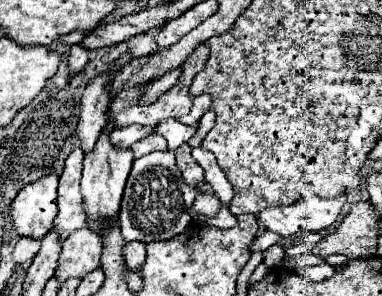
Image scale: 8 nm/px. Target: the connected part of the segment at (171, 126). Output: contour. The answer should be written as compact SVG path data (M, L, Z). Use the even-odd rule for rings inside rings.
M167 119L167 121L159 123L157 131L167 139L169 149L175 151L175 147L181 147L185 141L189 141L197 133L197 127L189 127L189 125L175 121L175 119Z

